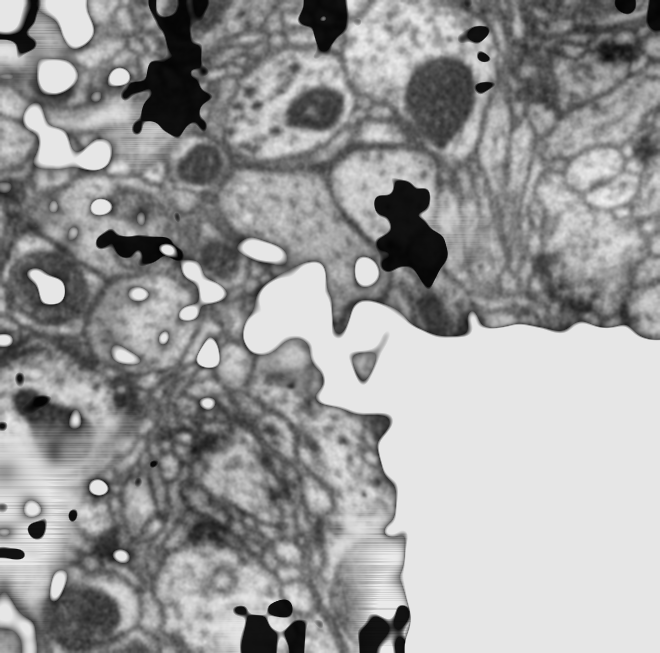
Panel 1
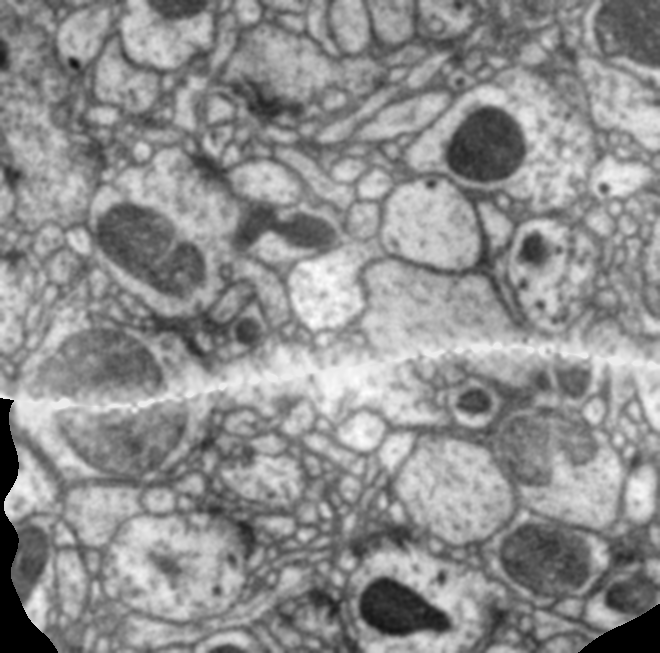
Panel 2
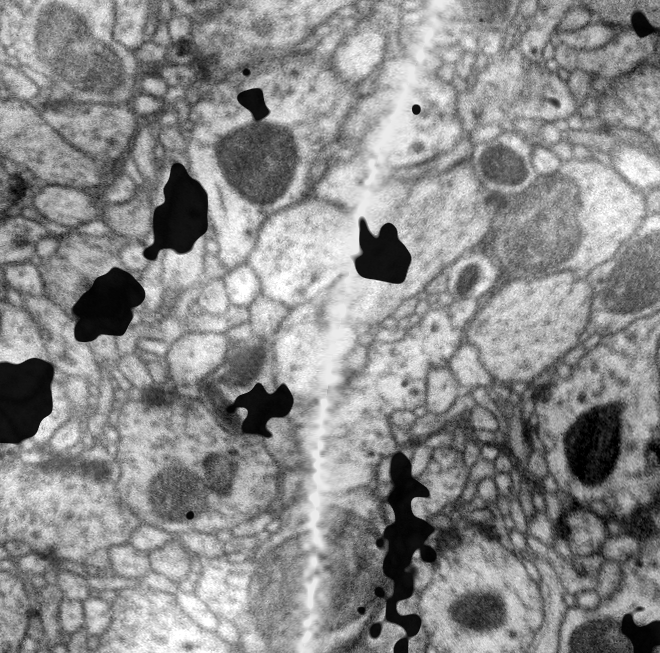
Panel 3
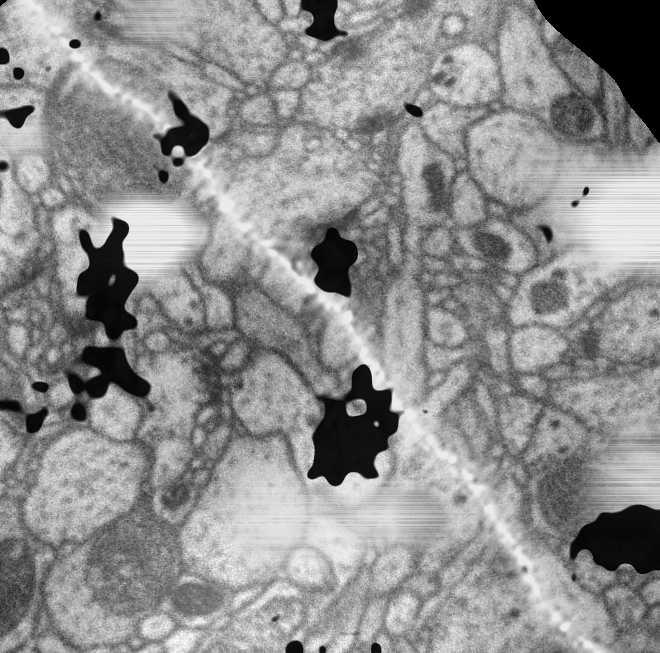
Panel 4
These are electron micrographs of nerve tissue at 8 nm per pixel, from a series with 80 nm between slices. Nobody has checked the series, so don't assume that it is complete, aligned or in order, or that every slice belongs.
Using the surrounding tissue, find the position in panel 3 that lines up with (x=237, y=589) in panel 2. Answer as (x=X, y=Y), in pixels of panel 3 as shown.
(x=526, y=581)

